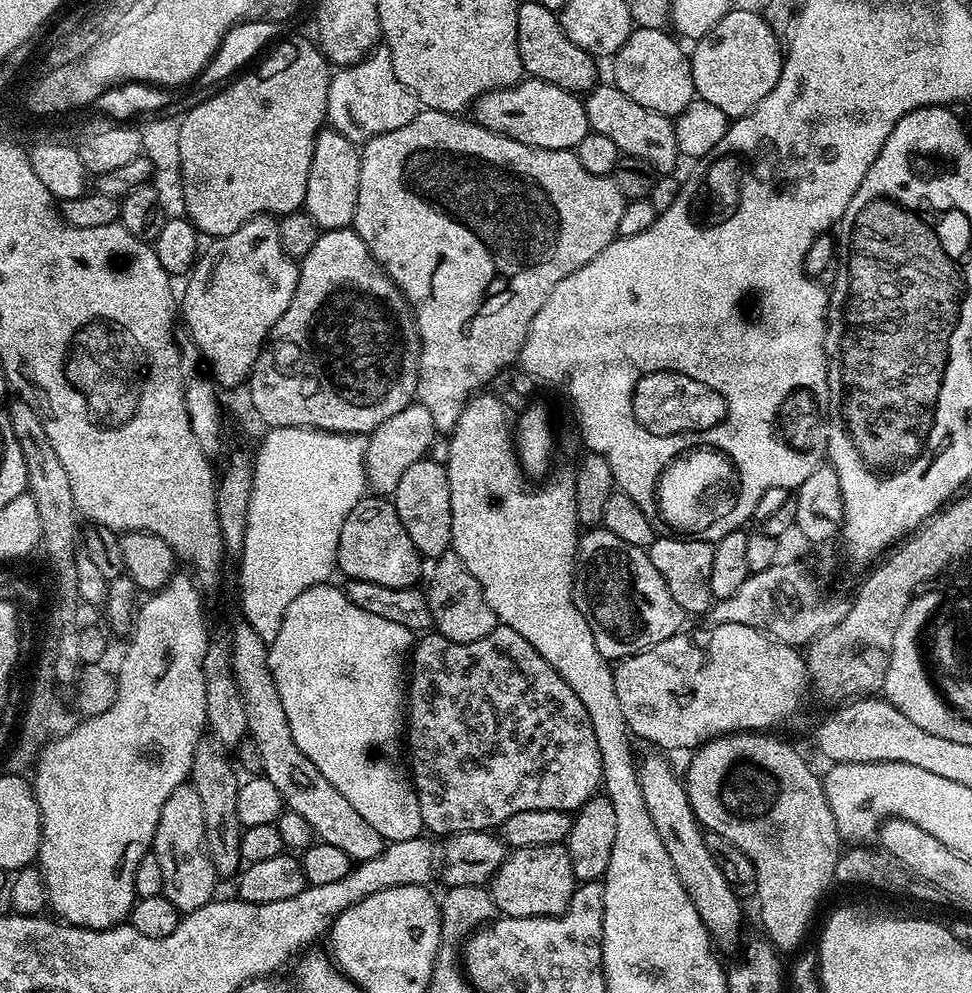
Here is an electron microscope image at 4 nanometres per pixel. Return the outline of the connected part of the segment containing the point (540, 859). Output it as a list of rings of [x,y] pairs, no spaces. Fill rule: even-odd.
[[[564,844],[509,851],[490,881],[490,891],[497,913],[514,918],[560,916],[566,906],[570,906],[570,898],[576,887],[578,881],[570,866],[570,854]]]

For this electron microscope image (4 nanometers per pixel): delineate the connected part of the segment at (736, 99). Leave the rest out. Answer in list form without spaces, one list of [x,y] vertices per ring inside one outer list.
[[[733,7],[724,15],[722,22],[714,26],[702,39],[695,41],[691,49],[692,77],[699,99],[718,106],[722,114],[730,118],[744,116],[774,90],[784,65],[782,44],[778,34],[770,30],[759,11],[747,12]]]

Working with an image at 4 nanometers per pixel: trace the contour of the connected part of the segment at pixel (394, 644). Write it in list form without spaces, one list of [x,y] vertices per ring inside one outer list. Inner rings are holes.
[[[335,583],[316,584],[310,590],[302,590],[290,607],[286,609],[286,618],[282,618],[282,630],[278,630],[278,638],[274,638],[268,644],[268,665],[274,678],[274,686],[278,686],[278,698],[282,698],[282,710],[286,710],[286,722],[290,722],[290,734],[294,734],[294,742],[298,742],[298,750],[322,770],[322,778],[378,830],[378,834],[384,837],[385,841],[405,840],[421,835],[425,831],[422,822],[422,810],[418,806],[416,789],[412,787],[410,772],[407,767],[400,765],[402,760],[402,737],[406,732],[406,665],[410,660],[410,653],[414,647],[414,634],[406,626],[398,626],[398,622],[390,622],[386,618],[378,618],[375,614],[369,614],[354,606],[350,598],[346,598],[343,587]]]

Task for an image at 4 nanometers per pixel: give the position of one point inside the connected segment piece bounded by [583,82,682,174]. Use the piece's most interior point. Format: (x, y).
(641, 133)

